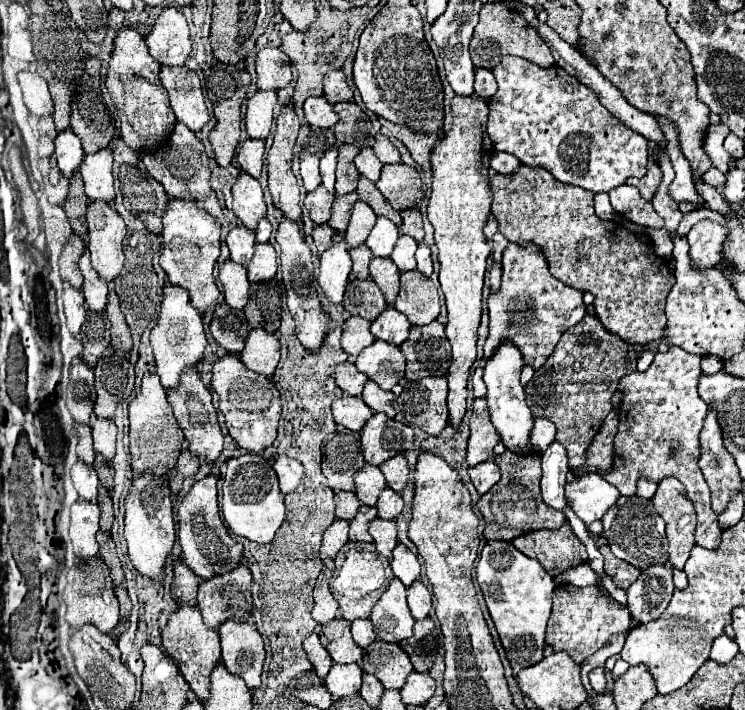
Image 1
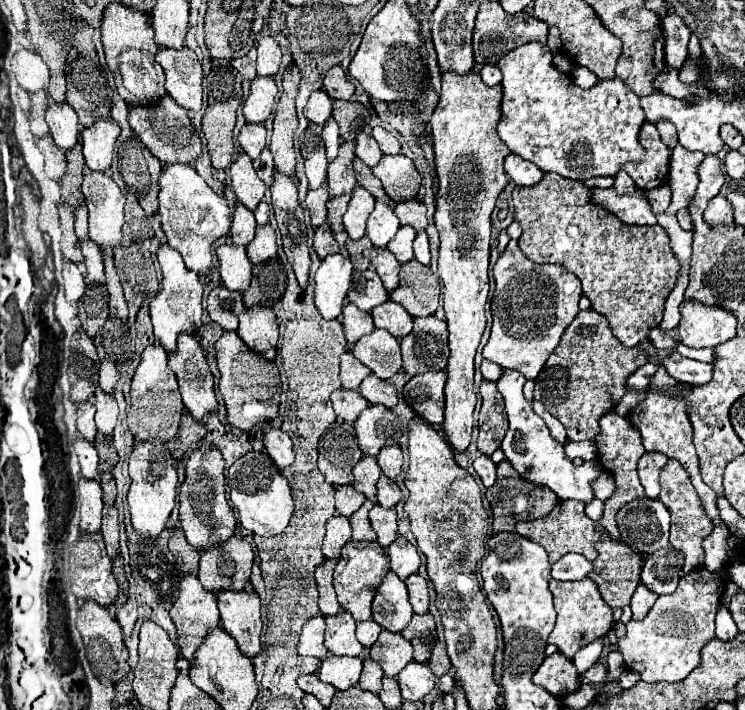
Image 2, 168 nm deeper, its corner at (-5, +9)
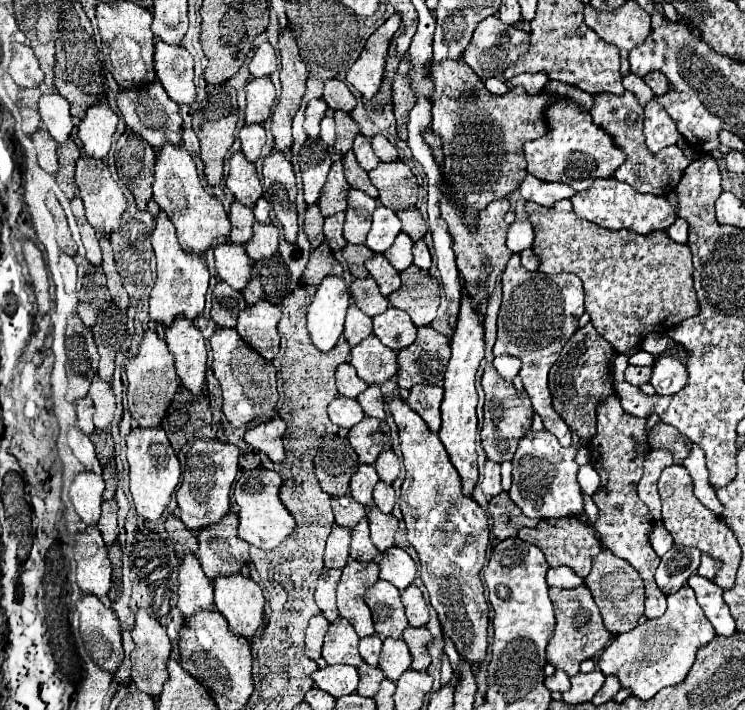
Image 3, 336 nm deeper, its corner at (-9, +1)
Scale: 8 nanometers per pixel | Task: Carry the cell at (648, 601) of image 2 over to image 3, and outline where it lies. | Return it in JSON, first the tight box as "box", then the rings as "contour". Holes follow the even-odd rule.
{"box":[588,396,666,620],"contour":[[[616,396],[600,402],[596,412],[598,412],[598,434],[588,444],[590,464],[600,474],[602,482],[602,490],[598,492],[598,498],[594,498],[596,506],[600,508],[600,518],[594,524],[594,530],[608,550],[628,560],[638,570],[646,586],[644,616],[648,620],[654,620],[666,612],[666,596],[658,590],[654,582],[654,572],[660,558],[654,554],[650,542],[646,540],[646,534],[650,532],[652,526],[652,516],[646,504],[636,494],[636,484],[642,478],[642,462],[646,456],[646,452],[636,450],[636,444],[646,442],[646,420],[626,414]]]}

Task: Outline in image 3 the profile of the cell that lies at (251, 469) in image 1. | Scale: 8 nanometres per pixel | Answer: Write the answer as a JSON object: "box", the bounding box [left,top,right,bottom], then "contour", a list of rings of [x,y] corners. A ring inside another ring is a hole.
{"box":[234,466,296,550],"contour":[[[262,466],[254,470],[244,470],[238,482],[234,484],[234,500],[238,504],[238,514],[240,514],[240,524],[238,524],[238,536],[246,540],[252,546],[258,546],[262,550],[272,550],[276,548],[284,538],[292,534],[296,528],[296,520],[290,510],[280,500],[280,488],[282,488],[282,478],[274,470],[266,470]]]}

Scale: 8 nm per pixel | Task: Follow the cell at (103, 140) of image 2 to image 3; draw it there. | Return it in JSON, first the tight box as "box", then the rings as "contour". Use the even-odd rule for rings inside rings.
{"box":[78,104,118,160],"contour":[[[104,104],[92,106],[86,118],[78,126],[78,138],[82,140],[84,154],[88,158],[104,160],[112,146],[112,136],[118,126],[118,116]]]}

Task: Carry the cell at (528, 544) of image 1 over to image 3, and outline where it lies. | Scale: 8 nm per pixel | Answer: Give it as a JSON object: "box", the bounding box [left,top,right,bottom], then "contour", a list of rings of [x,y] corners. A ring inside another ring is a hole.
{"box":[518,516,603,578],"contour":[[[564,516],[564,518],[546,518],[540,520],[538,526],[534,528],[522,528],[518,532],[518,538],[540,546],[540,550],[546,554],[546,560],[552,568],[558,566],[570,566],[574,568],[582,578],[588,576],[590,568],[592,568],[592,558],[596,554],[600,554],[603,550],[592,524],[582,524],[576,516]]]}

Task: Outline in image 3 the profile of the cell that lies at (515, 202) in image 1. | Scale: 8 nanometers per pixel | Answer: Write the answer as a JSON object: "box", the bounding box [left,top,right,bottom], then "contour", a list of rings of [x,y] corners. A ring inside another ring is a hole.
{"box":[524,200,698,356],"contour":[[[558,200],[552,208],[526,202],[524,210],[534,228],[532,250],[540,262],[538,270],[546,274],[572,272],[576,274],[586,292],[586,312],[594,328],[614,346],[618,354],[632,356],[638,352],[642,338],[650,332],[666,334],[670,328],[698,312],[698,300],[692,286],[692,252],[686,244],[674,242],[666,232],[650,232],[646,236],[634,234],[632,230],[608,230],[582,220],[574,214],[570,200]]]}

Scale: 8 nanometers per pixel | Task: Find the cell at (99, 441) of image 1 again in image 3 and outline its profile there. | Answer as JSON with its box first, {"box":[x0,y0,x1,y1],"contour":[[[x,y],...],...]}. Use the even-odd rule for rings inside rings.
{"box":[88,378,116,430],"contour":[[[96,378],[90,386],[90,392],[88,396],[92,398],[94,402],[94,424],[98,430],[108,430],[110,424],[112,424],[112,418],[114,418],[114,410],[116,410],[116,400],[114,400],[114,392],[110,388],[108,382]]]}

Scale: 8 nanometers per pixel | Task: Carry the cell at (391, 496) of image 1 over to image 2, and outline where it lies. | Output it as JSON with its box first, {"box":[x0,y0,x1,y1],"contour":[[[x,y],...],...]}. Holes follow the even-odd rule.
{"box":[376,476,400,508],"contour":[[[380,476],[380,480],[376,482],[376,498],[378,498],[378,504],[382,508],[394,508],[398,502],[400,502],[400,488],[396,486],[394,480],[386,478],[386,476]]]}

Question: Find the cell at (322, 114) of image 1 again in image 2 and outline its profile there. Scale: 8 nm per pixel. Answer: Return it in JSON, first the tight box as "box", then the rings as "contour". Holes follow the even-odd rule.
{"box":[304,90,332,124],"contour":[[[324,90],[312,92],[304,106],[304,116],[314,124],[324,124],[332,116],[332,98]]]}

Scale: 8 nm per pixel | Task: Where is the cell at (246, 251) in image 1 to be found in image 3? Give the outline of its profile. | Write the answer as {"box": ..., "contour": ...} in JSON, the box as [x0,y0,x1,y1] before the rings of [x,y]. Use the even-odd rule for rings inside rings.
{"box":[228,202,254,244],"contour":[[[234,202],[230,206],[230,222],[232,222],[232,232],[228,236],[230,242],[234,244],[246,244],[252,238],[252,224],[254,224],[254,212],[240,202]]]}

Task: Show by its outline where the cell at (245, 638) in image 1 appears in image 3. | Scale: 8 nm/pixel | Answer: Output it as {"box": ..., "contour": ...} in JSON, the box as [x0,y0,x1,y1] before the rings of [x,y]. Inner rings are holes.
{"box":[214,574,264,640],"contour":[[[236,574],[230,578],[218,576],[214,580],[214,604],[216,604],[216,610],[228,620],[232,634],[236,634],[238,638],[246,638],[246,640],[254,638],[254,634],[258,632],[264,620],[264,594],[262,594],[262,588],[254,580],[242,574]]]}

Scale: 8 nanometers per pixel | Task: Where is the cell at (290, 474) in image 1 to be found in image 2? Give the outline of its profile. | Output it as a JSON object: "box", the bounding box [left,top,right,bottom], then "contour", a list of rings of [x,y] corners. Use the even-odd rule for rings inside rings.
{"box":[262,428,294,468],"contour":[[[266,428],[262,434],[264,448],[278,468],[286,468],[294,462],[294,450],[290,436],[280,428]]]}

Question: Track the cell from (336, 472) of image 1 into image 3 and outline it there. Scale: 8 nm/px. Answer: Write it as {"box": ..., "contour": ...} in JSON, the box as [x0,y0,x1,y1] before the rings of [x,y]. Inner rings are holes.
{"box":[314,436,358,496],"contour":[[[328,436],[316,452],[314,470],[320,488],[330,496],[344,496],[350,486],[352,474],[358,470],[358,454],[346,436]]]}

